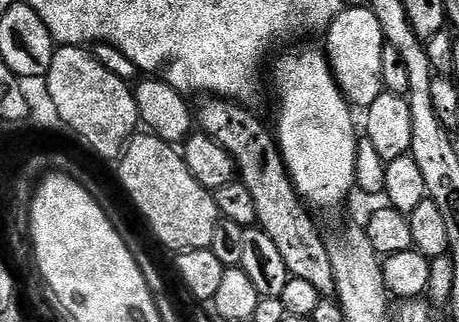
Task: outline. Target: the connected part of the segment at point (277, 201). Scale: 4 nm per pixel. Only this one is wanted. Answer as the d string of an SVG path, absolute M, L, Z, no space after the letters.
M209 96L204 99L201 107L196 107L195 122L200 133L205 134L215 144L222 146L233 158L237 166L237 178L245 185L247 192L251 194L251 200L255 202L255 212L257 213L257 226L267 236L271 236L275 248L279 248L279 253L283 255L283 264L287 264L290 275L299 280L304 280L306 284L311 284L315 292L319 292L322 299L329 300L336 295L335 272L331 264L331 250L321 239L321 234L317 231L317 226L313 223L314 215L310 207L306 206L297 195L297 190L293 187L293 182L289 179L289 173L285 168L285 162L281 159L281 152L277 149L277 139L274 131L269 130L253 114L248 114L244 110L244 105L234 104L229 100L218 100Z

